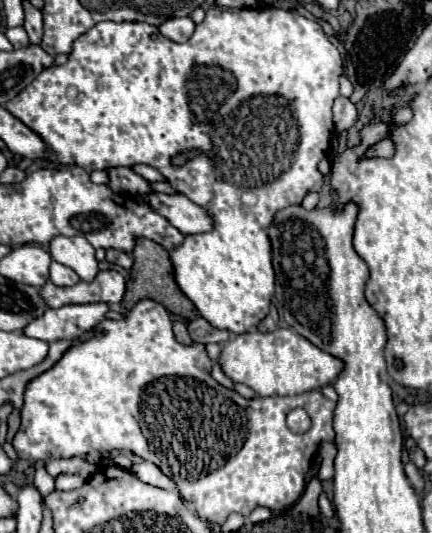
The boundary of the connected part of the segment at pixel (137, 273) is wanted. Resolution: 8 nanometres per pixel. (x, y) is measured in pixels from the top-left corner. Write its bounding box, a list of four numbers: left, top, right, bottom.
[120,238,198,320]

